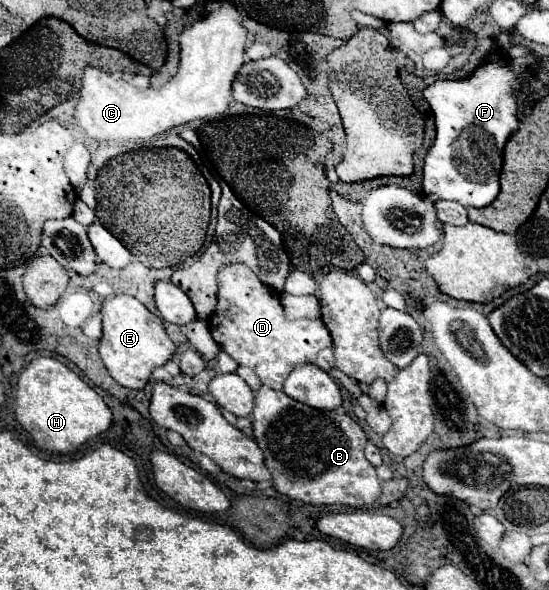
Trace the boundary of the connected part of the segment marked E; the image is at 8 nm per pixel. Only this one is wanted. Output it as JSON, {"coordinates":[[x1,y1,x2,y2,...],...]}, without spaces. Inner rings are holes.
{"coordinates":[[116,295,102,305,102,339,98,343,100,357,110,377,126,389,142,389,152,371,174,353,174,343,166,335,160,317,150,313,138,299,130,295]]}

